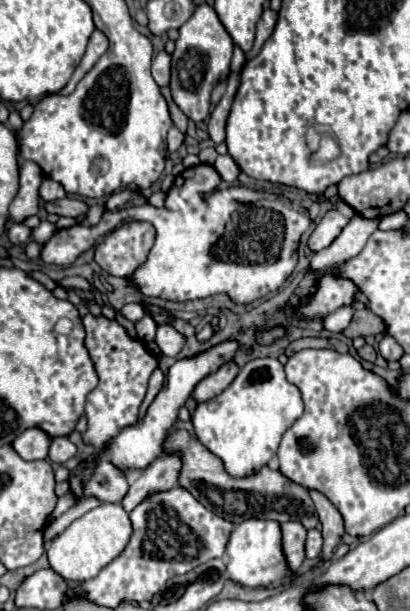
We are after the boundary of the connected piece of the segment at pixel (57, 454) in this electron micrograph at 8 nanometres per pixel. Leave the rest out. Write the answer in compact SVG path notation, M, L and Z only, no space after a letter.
M59 436L51 442L51 448L49 448L49 460L51 462L57 462L57 464L65 464L73 454L75 454L75 446L69 442L67 436Z

